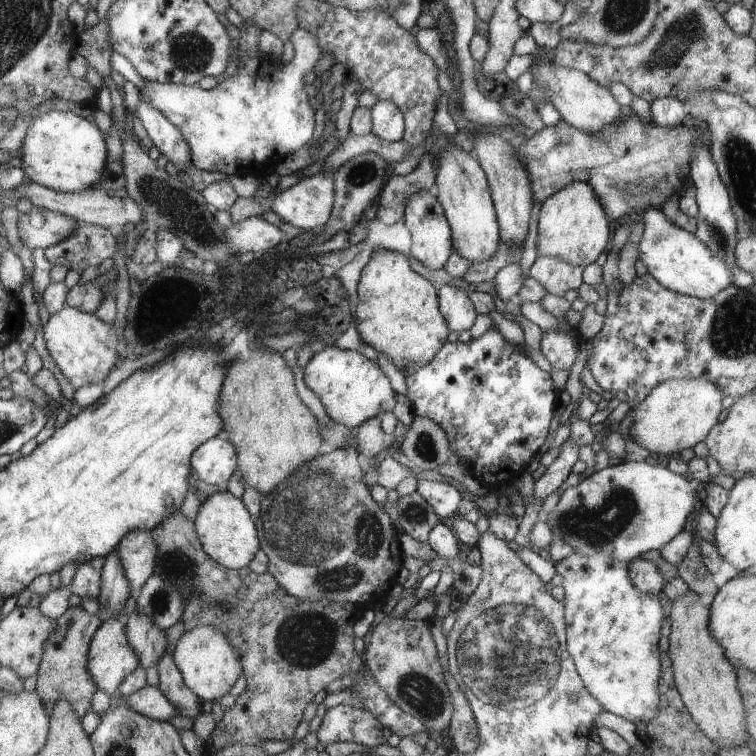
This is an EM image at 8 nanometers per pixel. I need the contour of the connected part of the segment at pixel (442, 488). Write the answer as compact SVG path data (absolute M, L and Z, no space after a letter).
M420 480L417 492L433 507L440 519L453 517L461 506L462 494L444 482Z

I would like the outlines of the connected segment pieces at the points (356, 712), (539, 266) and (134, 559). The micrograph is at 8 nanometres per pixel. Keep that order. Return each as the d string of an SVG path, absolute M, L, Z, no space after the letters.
M344 703L327 710L317 734L324 747L337 742L352 742L372 749L385 743L387 738L378 718Z
M538 255L532 264L530 276L537 279L549 294L563 296L571 289L578 290L585 269L569 264L560 257Z
M136 529L118 545L115 554L120 558L132 598L138 599L146 580L152 576L159 555L155 537L147 529Z

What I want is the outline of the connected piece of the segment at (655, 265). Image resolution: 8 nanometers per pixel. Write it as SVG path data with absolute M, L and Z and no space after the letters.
M649 207L644 214L645 230L639 243L639 258L648 273L673 292L700 299L713 298L733 284L733 268L723 257L717 256L695 234L678 228L668 221L658 207Z

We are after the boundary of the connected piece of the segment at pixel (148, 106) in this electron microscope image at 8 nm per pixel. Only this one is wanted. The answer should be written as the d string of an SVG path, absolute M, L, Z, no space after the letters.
M142 97L135 116L142 121L154 147L166 156L168 161L173 162L179 171L191 163L189 147L181 138L181 133L150 101Z

